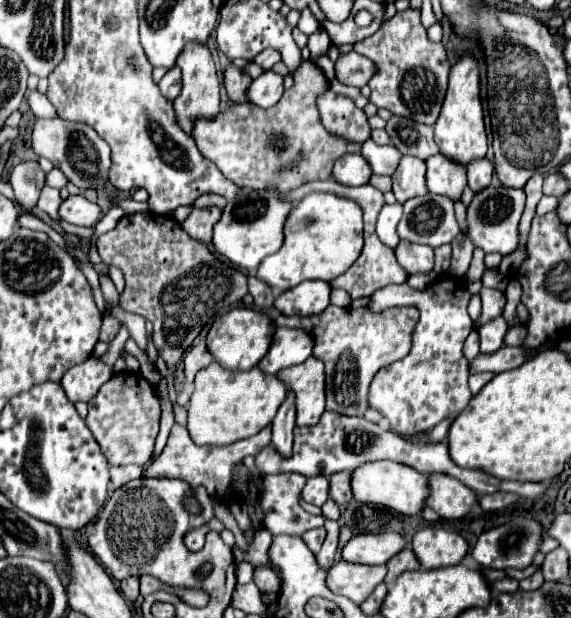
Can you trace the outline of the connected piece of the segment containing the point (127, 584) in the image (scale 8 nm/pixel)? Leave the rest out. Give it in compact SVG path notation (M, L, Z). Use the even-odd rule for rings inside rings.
M128 577L128 579L124 579L124 581L120 581L120 589L122 589L122 593L124 593L124 597L128 597L130 601L136 601L136 597L138 597L138 585L140 585L140 579L138 577Z

